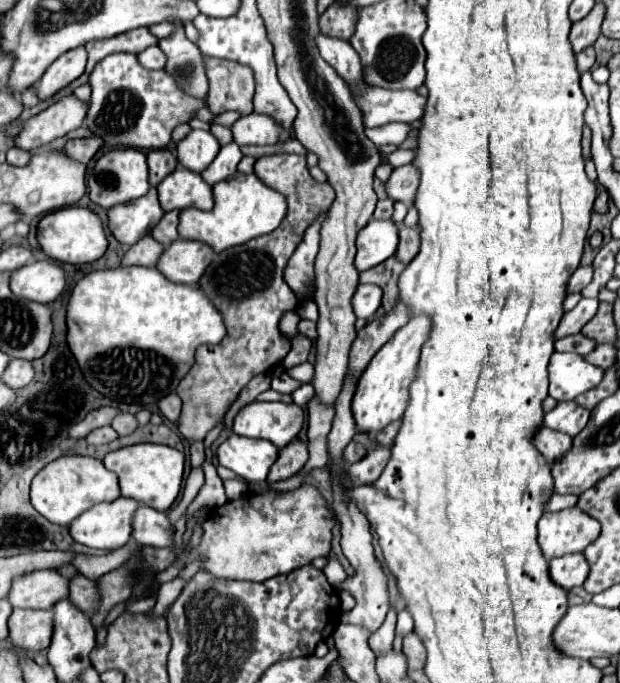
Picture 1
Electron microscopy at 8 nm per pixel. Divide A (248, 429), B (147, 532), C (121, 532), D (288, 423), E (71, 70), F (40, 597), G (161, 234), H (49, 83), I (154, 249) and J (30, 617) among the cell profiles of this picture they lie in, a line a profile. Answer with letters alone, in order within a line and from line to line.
A D
B
C
E H
F
G
I
J

